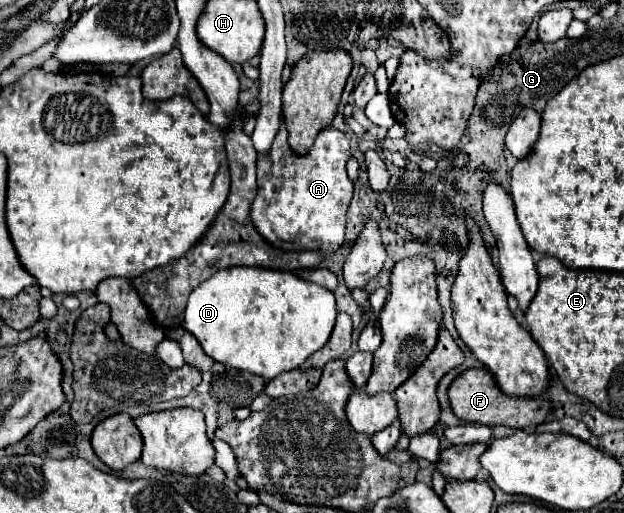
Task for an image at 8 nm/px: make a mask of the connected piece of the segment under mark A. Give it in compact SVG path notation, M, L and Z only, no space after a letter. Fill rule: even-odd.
M282 125L272 149L258 155L258 195L250 211L252 223L274 247L286 251L322 249L324 253L332 253L344 241L346 209L354 193L354 183L346 175L346 161L350 157L348 139L342 131L326 127L318 133L312 149L300 157L290 151L286 137L288 133Z

